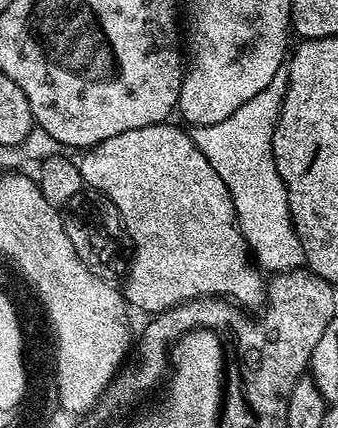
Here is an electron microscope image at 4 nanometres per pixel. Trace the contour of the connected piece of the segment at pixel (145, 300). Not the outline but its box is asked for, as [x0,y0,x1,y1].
[77,123,265,314]

